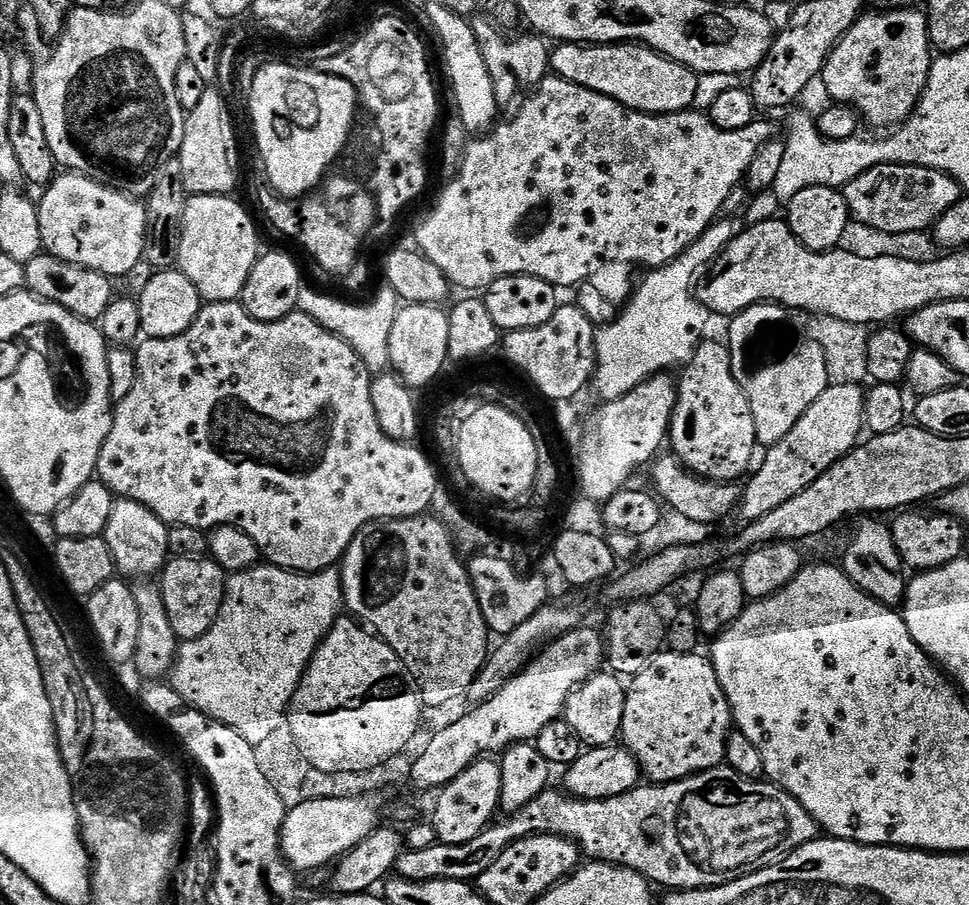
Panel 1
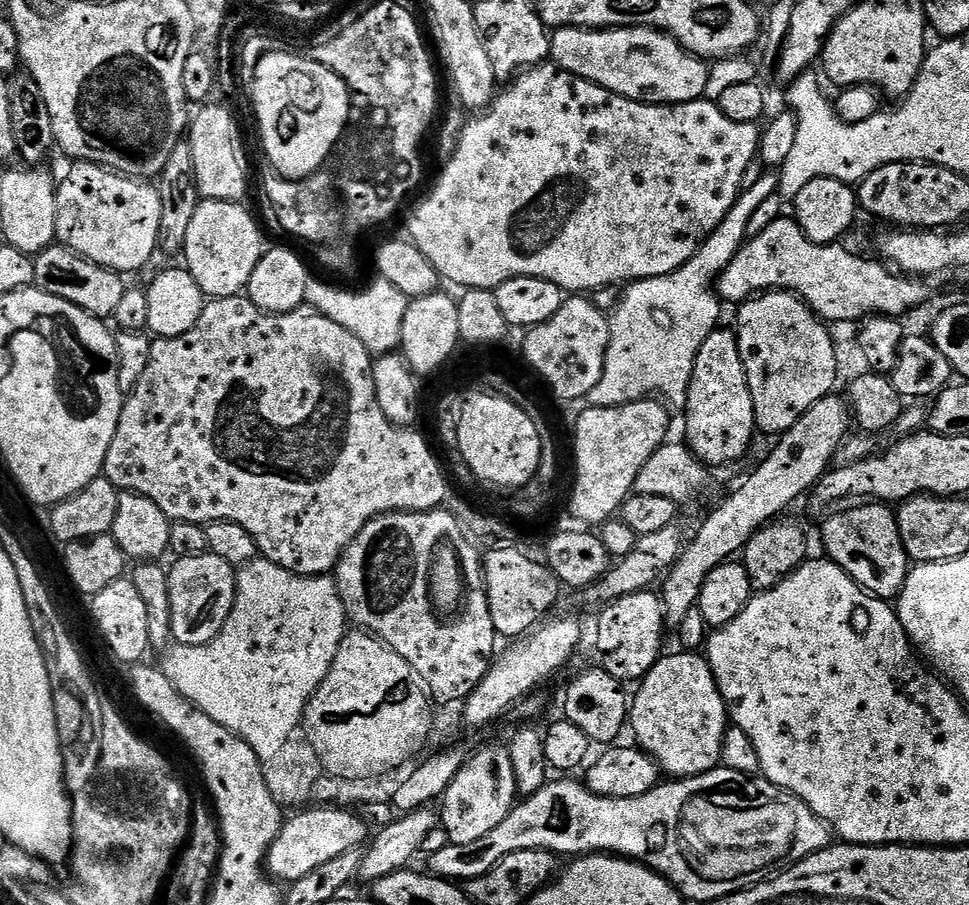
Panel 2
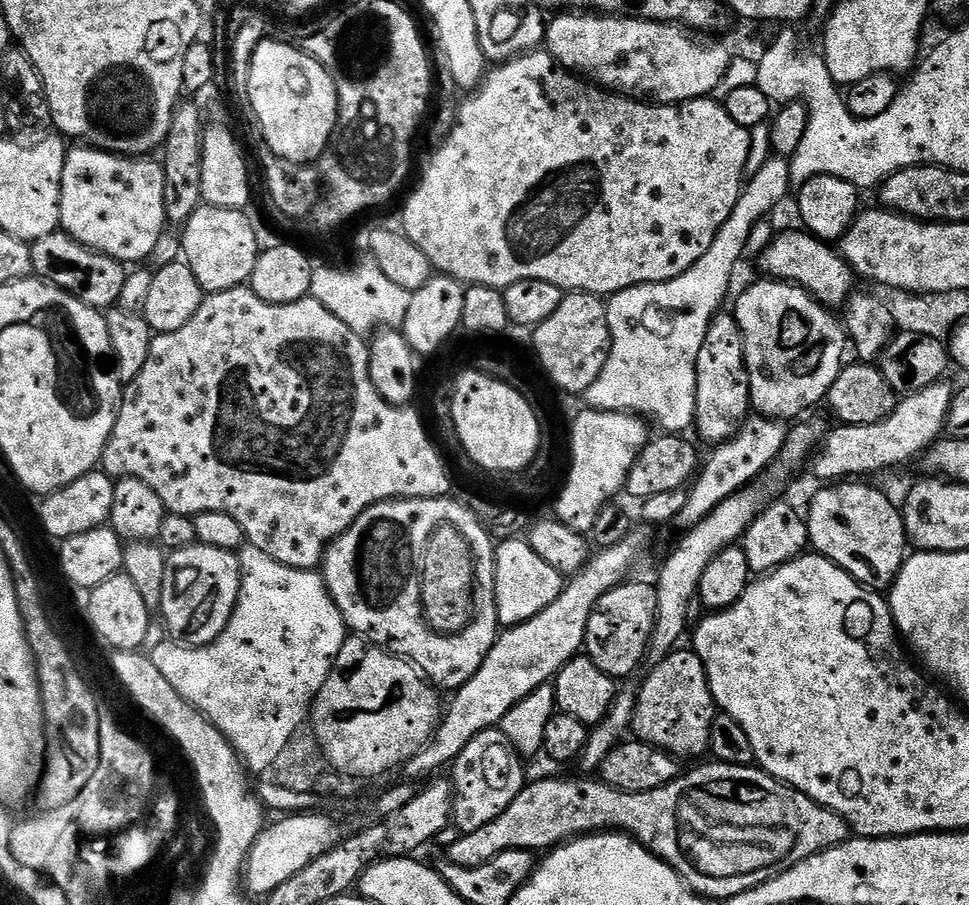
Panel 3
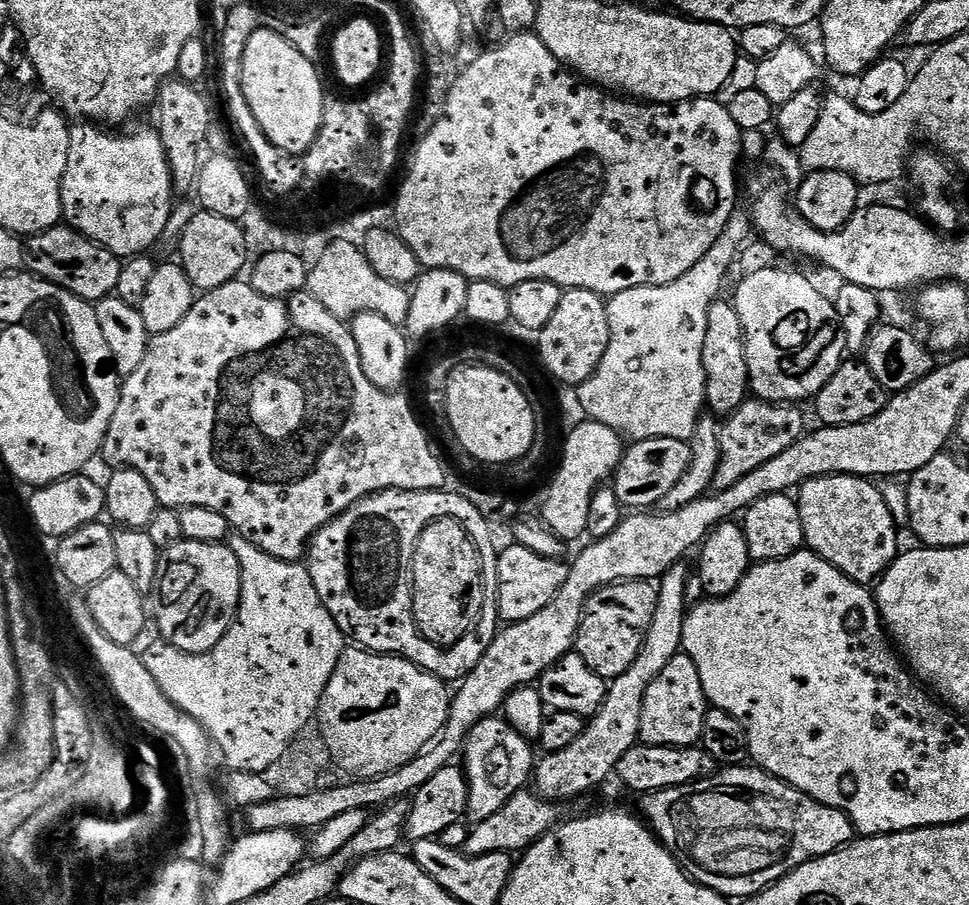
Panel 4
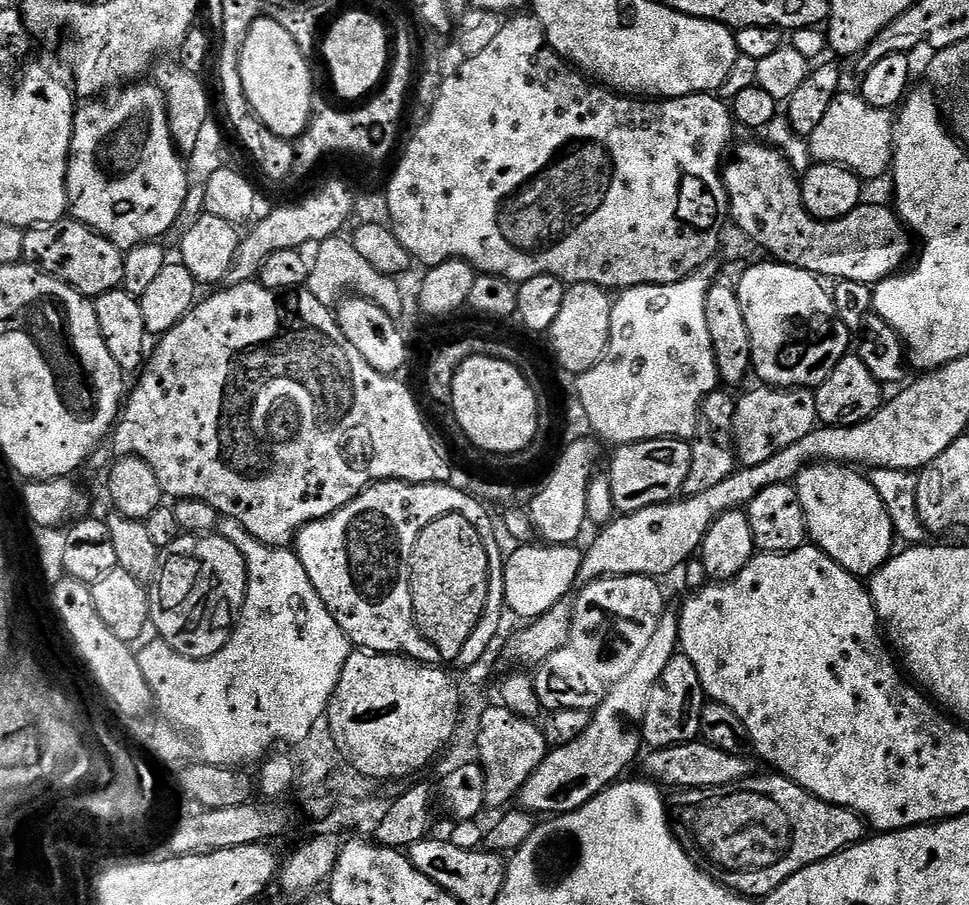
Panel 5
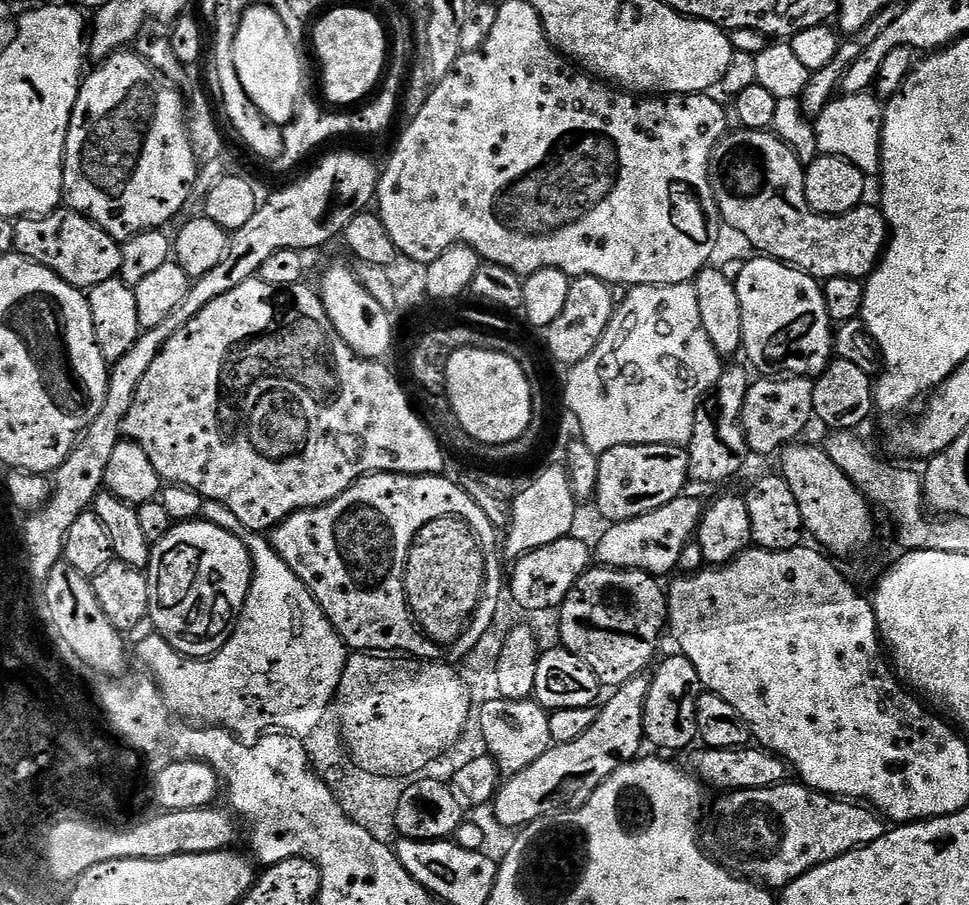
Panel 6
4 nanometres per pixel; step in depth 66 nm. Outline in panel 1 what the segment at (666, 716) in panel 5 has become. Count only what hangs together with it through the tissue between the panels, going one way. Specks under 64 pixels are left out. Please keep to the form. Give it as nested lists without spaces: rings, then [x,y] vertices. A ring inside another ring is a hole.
[[[662,650],[642,670],[642,674],[631,677],[626,691],[626,710],[622,714],[620,734],[623,747],[631,752],[640,764],[645,781],[654,784],[673,784],[675,780],[684,780],[697,772],[721,767],[725,763],[724,755],[728,737],[733,731],[732,711],[726,694],[718,682],[711,659],[701,654],[678,654]]]

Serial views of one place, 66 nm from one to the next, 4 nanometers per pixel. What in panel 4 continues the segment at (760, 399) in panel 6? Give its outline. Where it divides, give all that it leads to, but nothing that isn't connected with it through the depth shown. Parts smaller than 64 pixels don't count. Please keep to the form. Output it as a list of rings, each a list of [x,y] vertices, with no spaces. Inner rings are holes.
[[[750,398],[742,407],[723,423],[720,432],[720,461],[714,474],[712,488],[717,492],[730,490],[734,482],[746,478],[746,474],[758,470],[758,466],[770,462],[770,458],[778,458],[782,450],[797,442],[805,435],[804,416],[795,405],[771,404],[768,401]]]

